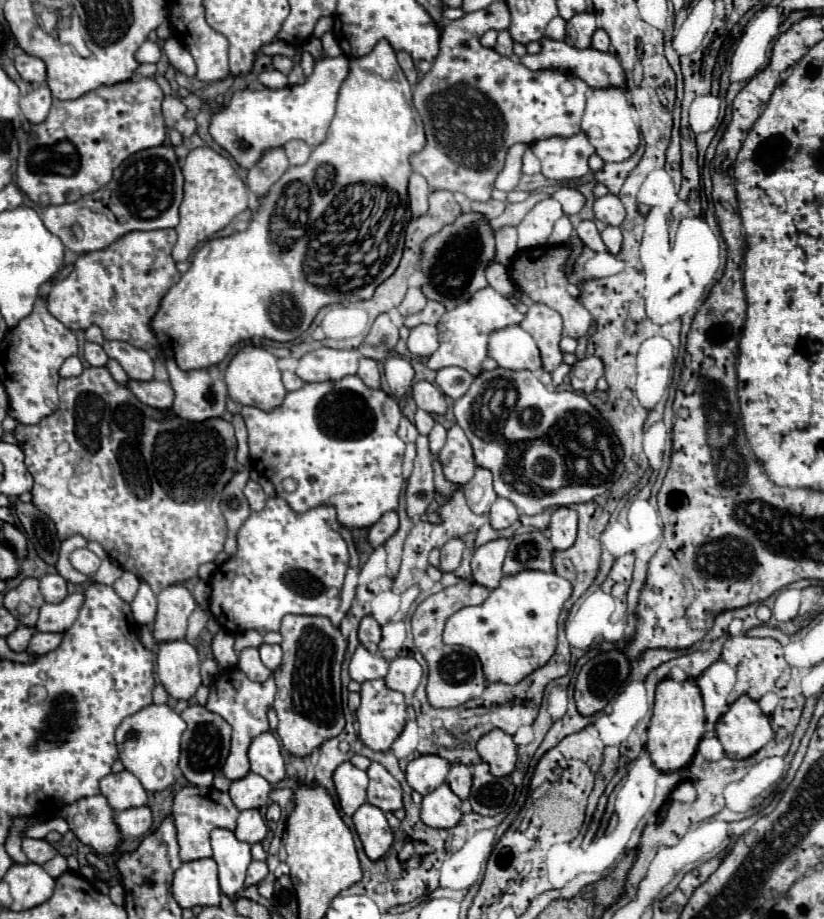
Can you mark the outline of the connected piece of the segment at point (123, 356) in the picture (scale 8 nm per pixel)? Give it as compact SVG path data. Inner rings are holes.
M105 341L103 349L109 357L113 357L121 363L121 367L125 369L125 373L131 379L137 379L137 381L151 381L153 379L155 363L147 351L137 349L125 341Z

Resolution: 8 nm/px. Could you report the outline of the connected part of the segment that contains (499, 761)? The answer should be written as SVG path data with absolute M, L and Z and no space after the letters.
M493 729L483 735L477 743L477 753L481 761L489 763L491 773L497 777L509 775L515 769L517 745L513 743L513 737L501 729Z

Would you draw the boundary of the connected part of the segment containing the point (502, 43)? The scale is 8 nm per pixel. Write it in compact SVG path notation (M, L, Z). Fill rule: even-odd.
M499 31L495 51L501 53L501 55L505 55L505 57L511 57L513 55L513 39L511 39L511 35L507 31Z

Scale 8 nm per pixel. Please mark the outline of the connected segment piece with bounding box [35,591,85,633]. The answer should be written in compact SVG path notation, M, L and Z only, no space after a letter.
M71 593L65 597L65 601L61 603L51 604L45 603L39 610L39 618L35 625L37 631L65 631L69 629L69 625L73 625L73 621L77 619L77 613L83 605L85 595L83 593Z

